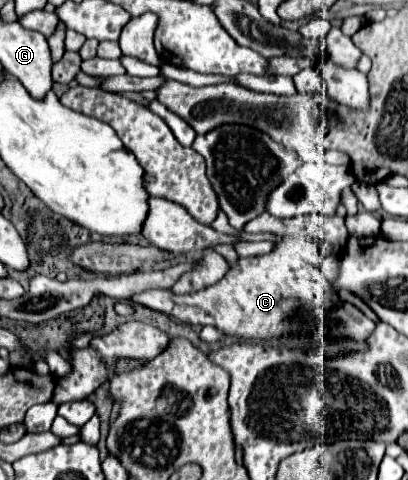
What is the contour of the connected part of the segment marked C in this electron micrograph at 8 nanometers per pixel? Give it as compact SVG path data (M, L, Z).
M262 212L242 230L274 232L280 234L282 240L276 242L276 248L270 254L238 258L228 274L214 286L202 288L194 294L174 294L172 290L146 290L142 294L130 296L130 302L162 312L166 316L180 318L182 322L192 326L212 324L226 334L254 340L268 340L290 332L300 332L300 310L306 312L308 318L316 318L322 326L328 326L328 338L356 338L364 342L372 334L374 322L368 320L352 304L340 302L338 294L332 294L330 282L320 272L322 256L316 248L316 240L326 240L340 246L348 238L344 218L308 214L280 220L268 212Z

